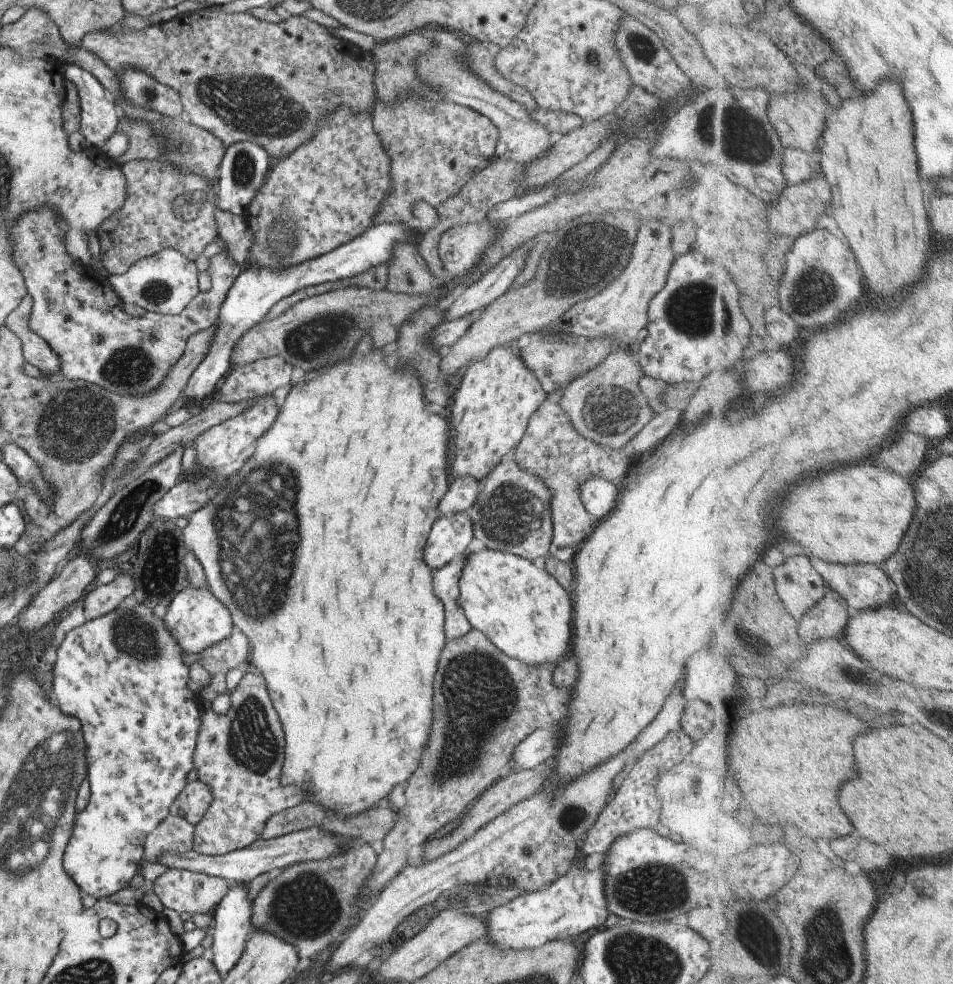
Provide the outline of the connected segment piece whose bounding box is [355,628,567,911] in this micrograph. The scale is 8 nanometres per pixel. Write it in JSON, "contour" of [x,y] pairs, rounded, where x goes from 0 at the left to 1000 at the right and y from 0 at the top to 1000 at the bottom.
{"contour":[[[494,638],[490,644],[483,646],[478,649],[468,649],[467,659],[461,667],[461,675],[459,675],[459,683],[454,687],[454,736],[452,736],[452,746],[450,746],[450,756],[448,760],[444,762],[442,766],[442,772],[440,772],[440,780],[433,785],[433,789],[427,793],[427,801],[425,801],[425,819],[417,823],[418,833],[402,855],[401,865],[393,871],[393,880],[392,884],[389,885],[389,888],[385,890],[384,900],[381,901],[381,904],[377,907],[377,914],[375,915],[374,920],[377,923],[376,926],[380,925],[380,921],[383,918],[386,918],[389,915],[389,912],[393,910],[401,903],[404,898],[409,895],[418,886],[422,880],[427,880],[427,870],[428,865],[433,860],[438,858],[443,859],[446,857],[454,848],[459,846],[463,839],[467,839],[469,835],[477,833],[484,825],[486,826],[509,802],[512,802],[522,792],[526,791],[533,783],[536,774],[536,767],[538,761],[545,754],[547,754],[552,748],[555,748],[561,740],[568,740],[572,736],[582,736],[587,732],[587,728],[593,726],[595,722],[595,705],[587,705],[584,699],[578,697],[578,683],[580,683],[580,677],[557,677],[544,672],[542,670],[534,670],[531,665],[528,665],[506,642]]]}

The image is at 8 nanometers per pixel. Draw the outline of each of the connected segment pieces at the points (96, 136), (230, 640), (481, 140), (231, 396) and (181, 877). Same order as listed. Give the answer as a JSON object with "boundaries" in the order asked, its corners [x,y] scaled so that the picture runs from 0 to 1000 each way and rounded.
{"boundaries":[[[[67,64],[65,71],[66,81],[76,83],[79,88],[84,118],[81,132],[88,140],[88,148],[91,148],[91,150],[102,148],[107,151],[110,143],[120,135],[125,113],[109,93],[105,83],[94,73],[72,64]]],[[[247,638],[238,648],[212,661],[207,673],[220,686],[217,698],[213,698],[208,707],[220,714],[225,708],[236,703],[236,684],[242,679],[249,679],[251,673],[260,671],[260,666],[260,651],[255,643]]],[[[428,97],[411,109],[406,109],[395,100],[389,110],[388,121],[390,131],[407,159],[408,183],[407,196],[395,211],[395,216],[390,220],[388,230],[385,230],[384,234],[400,227],[416,229],[429,227],[435,232],[435,222],[432,218],[434,207],[444,204],[458,211],[469,201],[477,199],[496,178],[514,166],[523,143],[523,132],[510,118],[480,105],[465,102],[461,104],[437,97]]],[[[282,363],[267,367],[268,370],[242,372],[237,382],[228,390],[227,396],[222,400],[225,407],[230,410],[250,410],[290,400],[304,392],[307,373],[304,373],[295,363]]],[[[194,883],[173,884],[169,890],[163,892],[161,898],[167,915],[186,915],[186,923],[205,923],[205,927],[220,930],[239,905],[235,892]]]]}

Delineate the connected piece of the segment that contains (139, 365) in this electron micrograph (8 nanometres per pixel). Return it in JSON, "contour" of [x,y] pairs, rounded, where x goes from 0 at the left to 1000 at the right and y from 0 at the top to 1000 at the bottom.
{"contour":[[[47,208],[26,214],[8,232],[13,265],[21,274],[27,299],[34,303],[30,333],[62,363],[65,384],[73,387],[87,387],[124,401],[139,403],[148,403],[162,397],[187,367],[197,343],[226,329],[236,298],[254,272],[237,258],[238,250],[235,245],[228,242],[226,245],[232,254],[219,262],[216,275],[220,280],[220,292],[215,297],[208,297],[188,319],[174,320],[155,317],[148,322],[137,322],[127,313],[129,307],[119,297],[112,285],[104,283],[100,275],[87,270],[69,257],[68,232],[65,222]]]}

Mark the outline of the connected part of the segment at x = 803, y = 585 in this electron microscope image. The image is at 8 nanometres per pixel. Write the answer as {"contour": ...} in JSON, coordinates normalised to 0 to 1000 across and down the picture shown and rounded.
{"contour":[[[847,565],[826,567],[824,575],[813,579],[813,587],[824,619],[835,629],[843,628],[859,611],[864,611],[870,599]]]}

